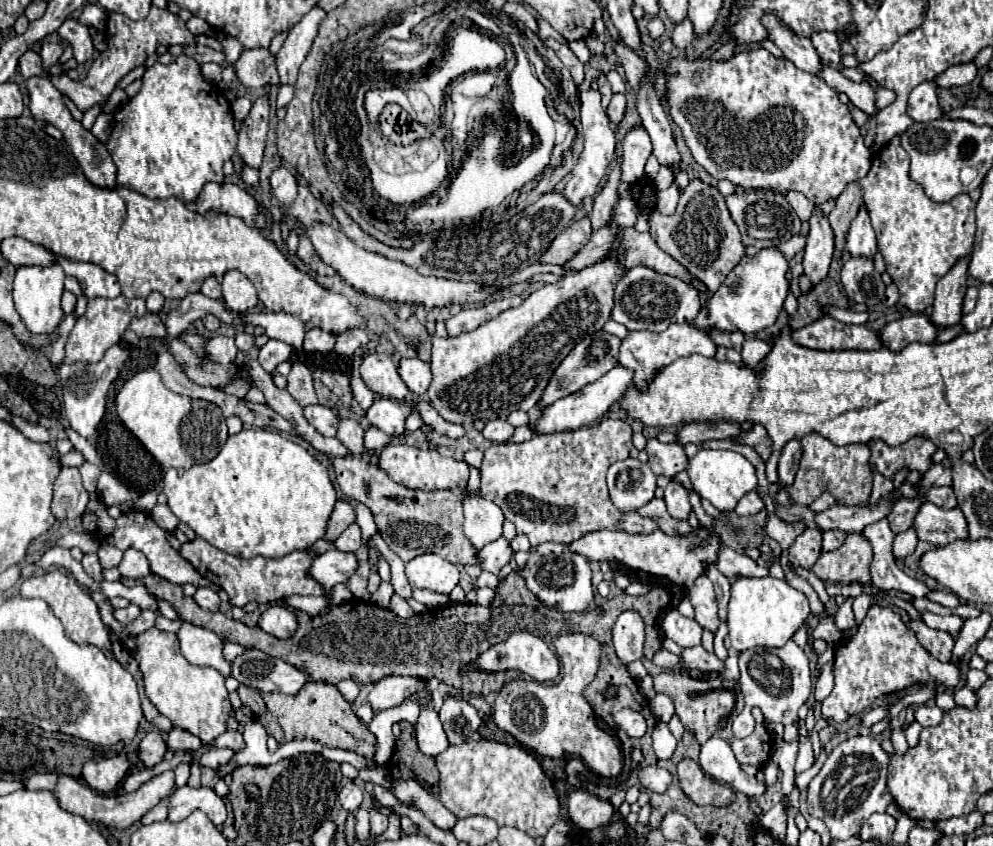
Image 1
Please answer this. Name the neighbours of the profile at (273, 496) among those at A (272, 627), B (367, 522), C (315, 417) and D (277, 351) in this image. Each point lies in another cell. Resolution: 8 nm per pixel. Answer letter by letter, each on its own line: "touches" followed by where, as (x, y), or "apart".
A: apart
B: apart
C: apart
D: apart

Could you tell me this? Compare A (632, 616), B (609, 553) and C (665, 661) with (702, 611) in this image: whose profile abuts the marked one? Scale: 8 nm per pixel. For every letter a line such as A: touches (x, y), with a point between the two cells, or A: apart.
A: apart
B: touches (695, 580)
C: apart

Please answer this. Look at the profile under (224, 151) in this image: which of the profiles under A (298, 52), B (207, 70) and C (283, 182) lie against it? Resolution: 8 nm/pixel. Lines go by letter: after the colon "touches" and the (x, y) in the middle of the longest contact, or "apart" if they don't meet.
A: apart
B: touches (204, 77)
C: apart

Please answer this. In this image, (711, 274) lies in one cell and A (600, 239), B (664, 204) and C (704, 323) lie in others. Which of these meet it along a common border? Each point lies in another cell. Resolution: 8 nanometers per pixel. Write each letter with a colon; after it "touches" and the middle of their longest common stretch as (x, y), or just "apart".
A: touches (668, 254)
B: touches (675, 208)
C: touches (725, 277)

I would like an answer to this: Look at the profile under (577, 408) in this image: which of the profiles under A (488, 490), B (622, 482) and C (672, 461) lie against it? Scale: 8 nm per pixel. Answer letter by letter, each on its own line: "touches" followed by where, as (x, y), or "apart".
A: touches (571, 429)
B: apart
C: apart

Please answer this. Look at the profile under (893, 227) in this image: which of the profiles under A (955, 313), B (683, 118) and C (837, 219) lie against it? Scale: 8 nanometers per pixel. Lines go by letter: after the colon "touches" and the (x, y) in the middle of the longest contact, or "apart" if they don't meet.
A: touches (945, 274)
B: touches (868, 169)
C: touches (861, 191)

